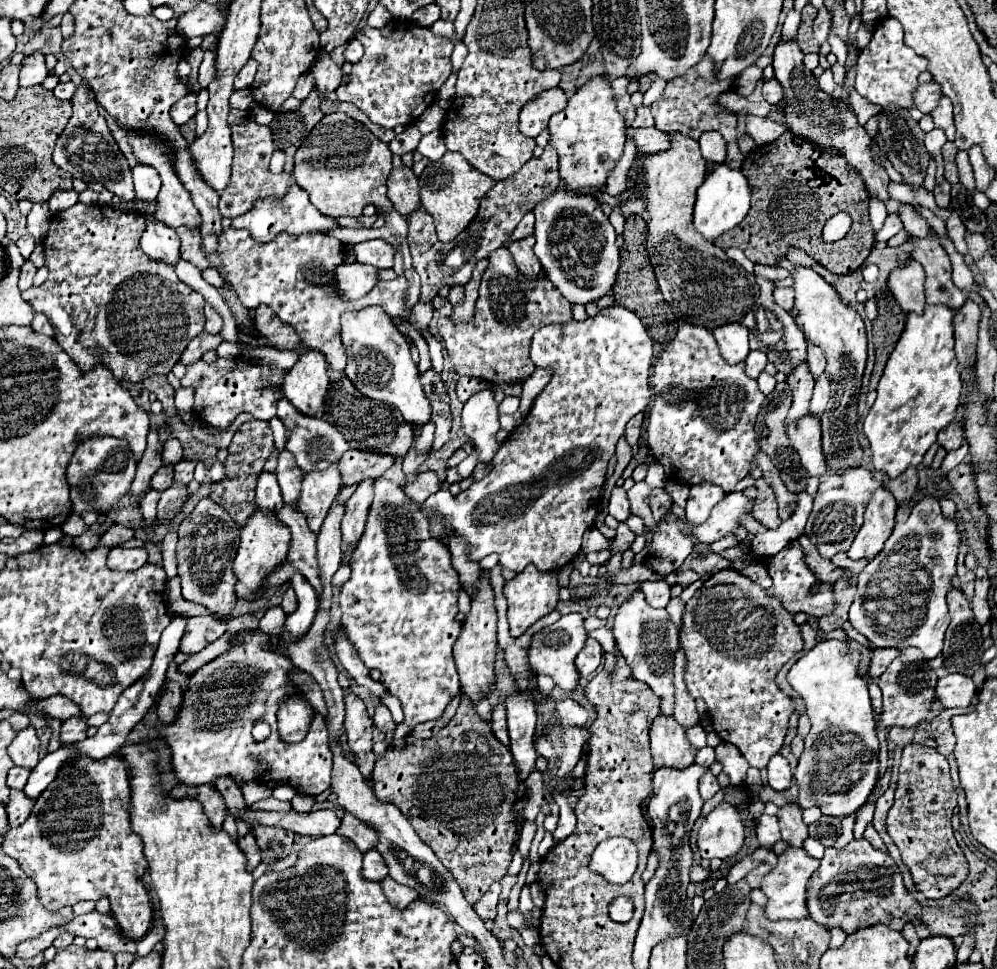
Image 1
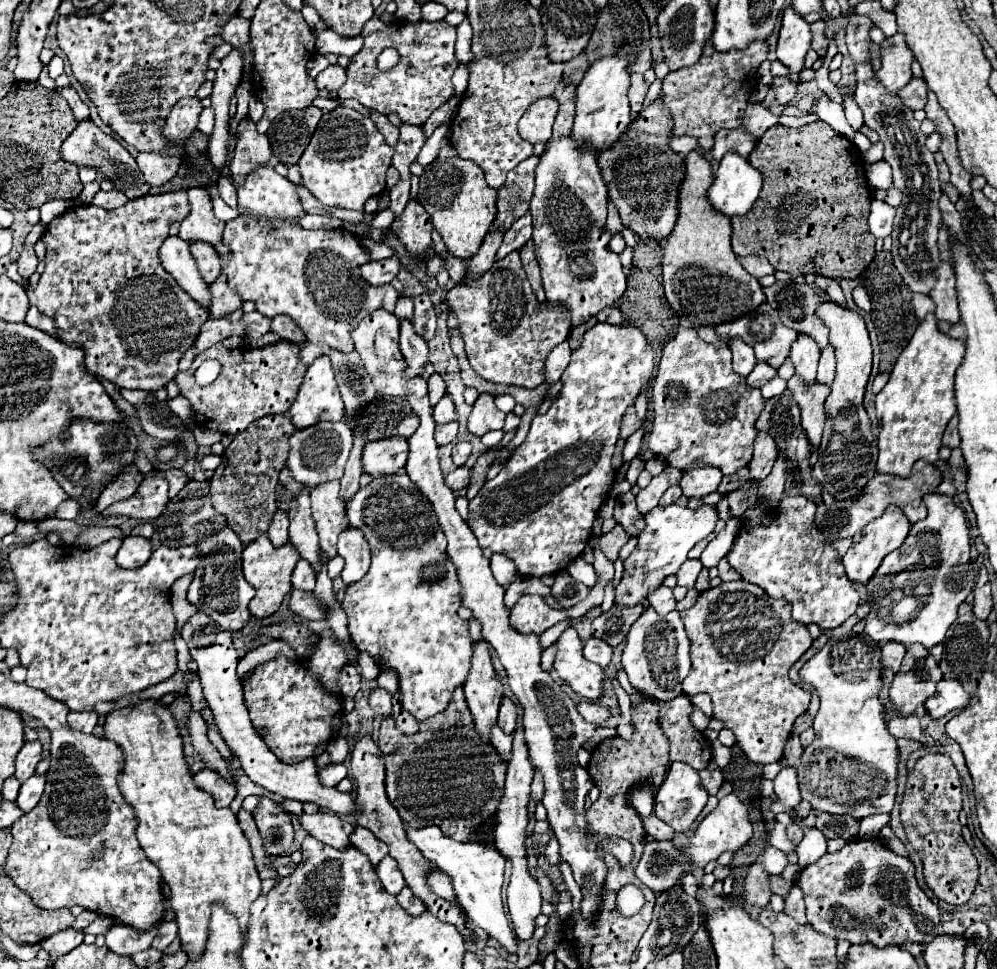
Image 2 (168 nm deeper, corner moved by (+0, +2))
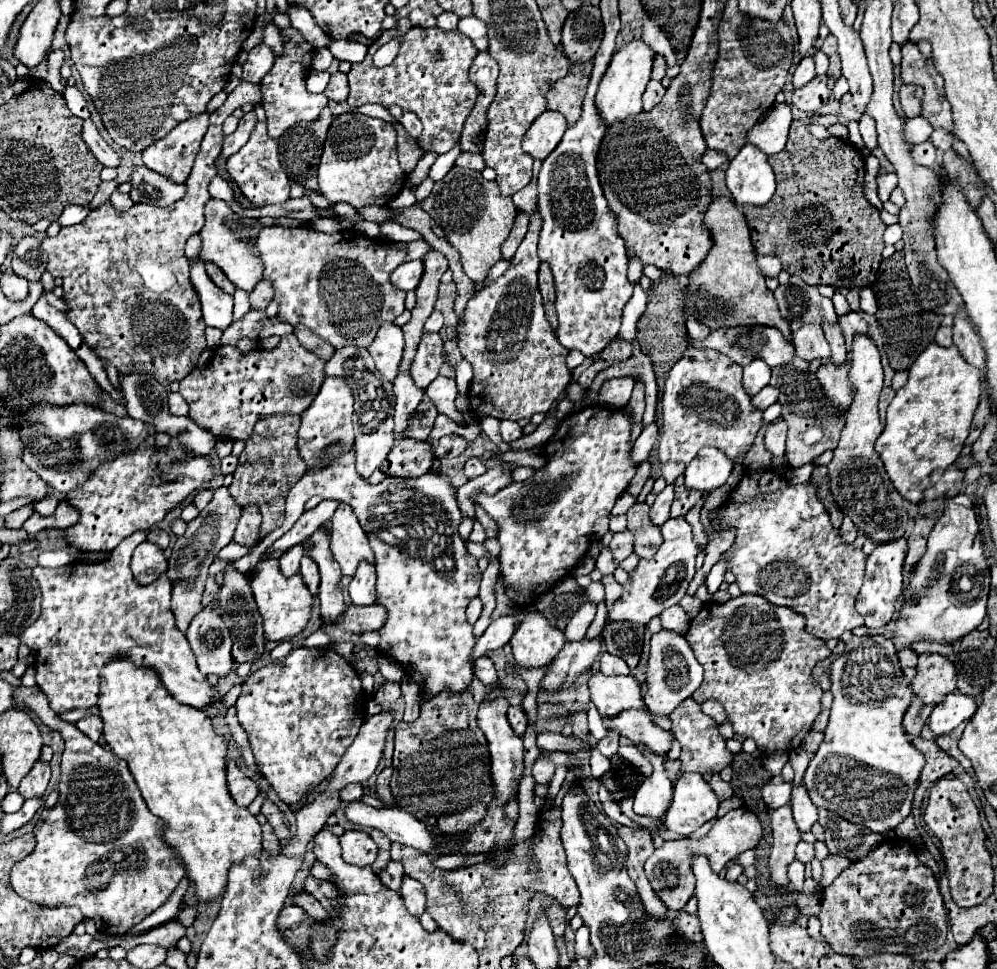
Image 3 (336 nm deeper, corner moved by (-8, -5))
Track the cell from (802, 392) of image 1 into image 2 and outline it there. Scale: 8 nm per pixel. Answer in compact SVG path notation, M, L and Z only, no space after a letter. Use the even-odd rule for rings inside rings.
M799 334L799 338L793 342L791 346L791 362L795 366L795 374L801 376L801 380L805 384L813 384L815 382L815 372L817 372L817 362L819 362L819 348L817 344L805 336Z

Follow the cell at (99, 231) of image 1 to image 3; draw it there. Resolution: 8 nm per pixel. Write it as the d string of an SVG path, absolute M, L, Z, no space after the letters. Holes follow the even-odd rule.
M241 81L227 97L223 107L211 113L209 131L201 143L201 151L195 159L193 171L187 179L187 195L185 199L169 205L133 205L127 211L115 211L111 201L101 203L93 209L87 219L79 225L61 227L57 237L43 239L41 247L49 255L47 271L55 277L63 277L63 299L69 303L71 311L67 313L69 321L79 329L87 345L97 353L103 365L111 363L117 367L119 375L125 371L145 371L159 379L163 387L169 387L173 381L181 381L193 367L197 365L199 355L207 347L205 341L205 321L201 315L201 303L197 299L197 291L189 283L189 261L183 255L185 243L191 235L199 233L203 227L203 207L209 201L209 181L217 175L215 159L221 153L223 145L223 121L245 103L261 103L259 85Z

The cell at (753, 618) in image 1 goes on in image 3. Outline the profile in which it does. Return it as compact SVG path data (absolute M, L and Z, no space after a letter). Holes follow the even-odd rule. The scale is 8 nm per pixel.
M741 595L741 597L737 597L737 599L729 599L729 601L723 603L723 605L711 601L711 603L705 603L705 607L699 611L699 615L691 621L691 627L689 627L689 633L685 635L685 639L687 639L687 643L691 645L691 649L693 649L693 653L695 653L695 657L697 657L697 661L705 667L705 679L703 679L701 687L693 693L693 699L695 699L697 703L703 703L703 701L707 701L707 699L719 701L719 703L725 707L725 711L727 711L727 719L733 723L733 731L751 737L751 739L757 743L757 749L759 749L761 753L765 753L765 755L771 755L773 751L779 751L779 749L781 749L781 751L793 751L793 749L797 749L797 747L801 745L805 733L811 729L815 717L821 713L821 695L823 695L823 691L821 691L821 687L811 679L811 673L813 673L813 667L815 667L819 661L823 661L823 659L827 659L827 657L831 655L831 649L827 649L825 641L821 641L821 639L817 639L817 637L813 637L813 635L809 635L809 633L805 631L805 617L803 617L803 615L797 615L797 613L795 613L793 609L789 609L789 607L777 607L777 605L773 605L773 603L765 601L765 599L761 599L761 595Z

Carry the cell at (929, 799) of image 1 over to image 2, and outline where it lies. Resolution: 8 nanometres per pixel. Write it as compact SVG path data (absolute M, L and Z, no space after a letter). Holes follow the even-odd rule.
M927 752L913 770L907 772L907 784L901 802L901 824L907 840L923 862L923 876L931 892L947 904L965 904L977 886L977 860L961 836L961 778L947 754Z

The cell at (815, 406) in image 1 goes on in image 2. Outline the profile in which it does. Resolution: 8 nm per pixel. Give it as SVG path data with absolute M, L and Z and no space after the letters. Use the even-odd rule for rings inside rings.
M827 346L821 352L821 360L819 360L819 370L817 370L817 384L825 384L831 386L835 378L835 356L833 356L833 348Z

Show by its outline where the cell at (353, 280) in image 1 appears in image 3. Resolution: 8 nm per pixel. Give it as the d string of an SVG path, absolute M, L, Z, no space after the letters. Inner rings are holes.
M407 261L403 265L399 265L393 273L391 273L391 283L403 291L415 291L417 283L421 281L421 271L423 271L423 261Z

